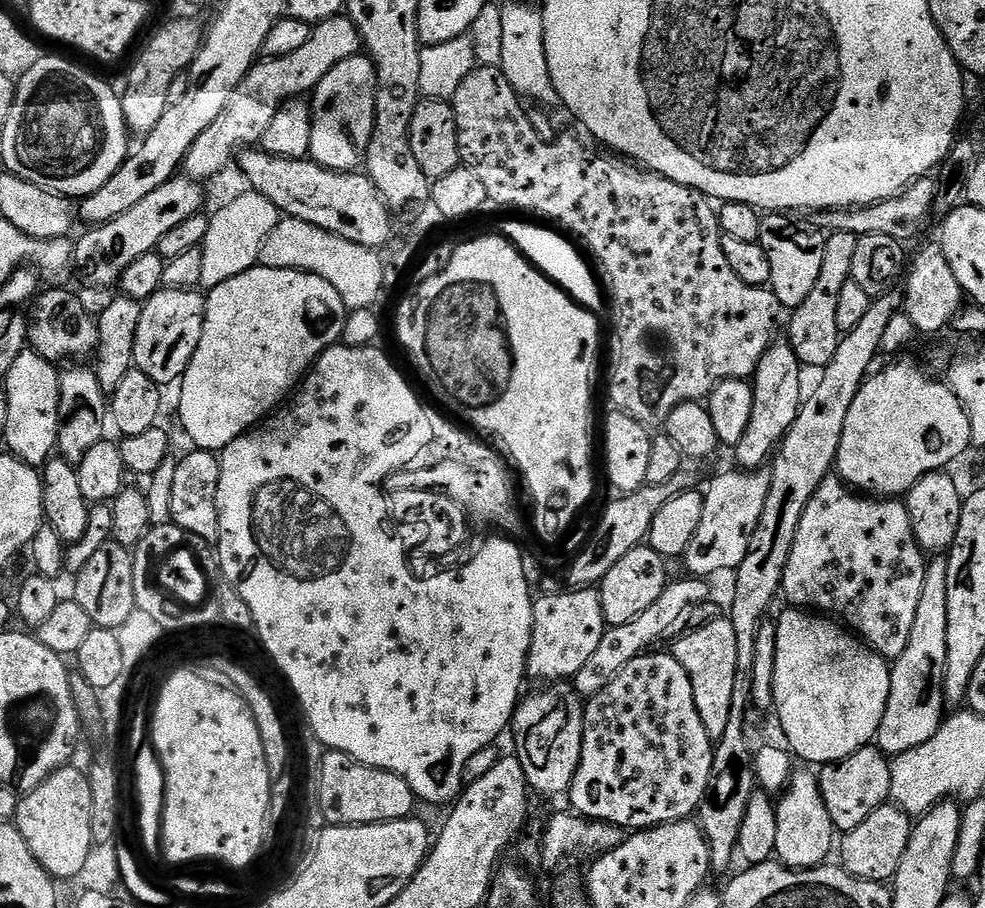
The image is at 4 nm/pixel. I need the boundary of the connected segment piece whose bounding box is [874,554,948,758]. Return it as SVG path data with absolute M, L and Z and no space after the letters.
M936 554L927 561L922 582L922 598L918 598L918 614L906 650L891 665L890 698L886 714L876 731L875 747L885 756L895 758L914 746L922 746L940 728L946 701L944 699L944 671L946 670L946 574L948 558Z

